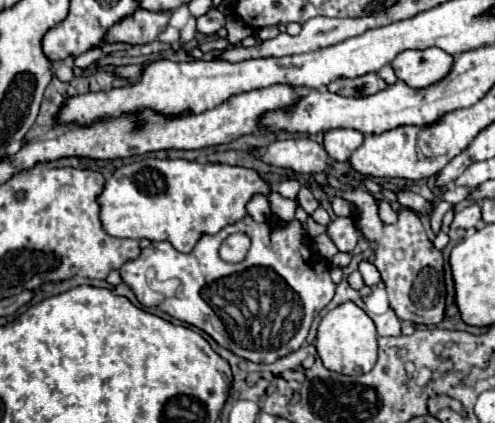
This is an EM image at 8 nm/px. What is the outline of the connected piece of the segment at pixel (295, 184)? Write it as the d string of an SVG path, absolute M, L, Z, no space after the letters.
M291 178L282 181L276 186L276 191L284 198L295 199L302 184L298 180Z

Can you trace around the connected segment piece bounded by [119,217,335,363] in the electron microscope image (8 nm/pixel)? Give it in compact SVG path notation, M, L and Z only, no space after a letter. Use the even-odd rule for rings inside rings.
M245 217L243 221L237 221L235 225L229 225L227 229L221 229L217 235L211 237L201 237L199 243L191 253L179 253L173 249L171 243L161 241L161 243L151 243L141 251L141 255L135 261L125 263L119 273L123 283L127 283L137 301L143 307L157 307L165 311L167 315L193 325L201 331L205 331L209 337L213 337L221 347L233 351L235 355L253 361L253 363L275 363L277 359L297 351L311 327L311 321L321 313L321 309L333 299L335 295L335 285L329 277L329 265L323 257L319 257L311 245L303 239L303 229L301 223L295 219L293 223L285 223L283 227L275 227L271 223L255 223L251 217ZM231 233L245 233L251 239L251 247L247 257L241 263L225 263L219 257L219 247L221 243L231 235ZM153 269L157 281L167 281L167 279L177 279L179 287L175 289L173 297L167 297L163 293L157 293L151 289L147 283L147 271ZM231 315L233 321L233 331L225 325L223 317Z

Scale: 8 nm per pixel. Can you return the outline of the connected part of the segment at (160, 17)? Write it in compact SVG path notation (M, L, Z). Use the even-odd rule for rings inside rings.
M137 9L133 15L123 17L105 35L105 43L129 43L129 45L139 45L139 43L151 43L155 35L159 35L169 21L171 13L151 13L145 9Z

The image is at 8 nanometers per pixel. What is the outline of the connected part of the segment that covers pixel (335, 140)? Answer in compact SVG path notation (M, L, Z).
M333 129L325 133L325 151L331 161L347 161L351 153L363 143L363 133L355 129Z

